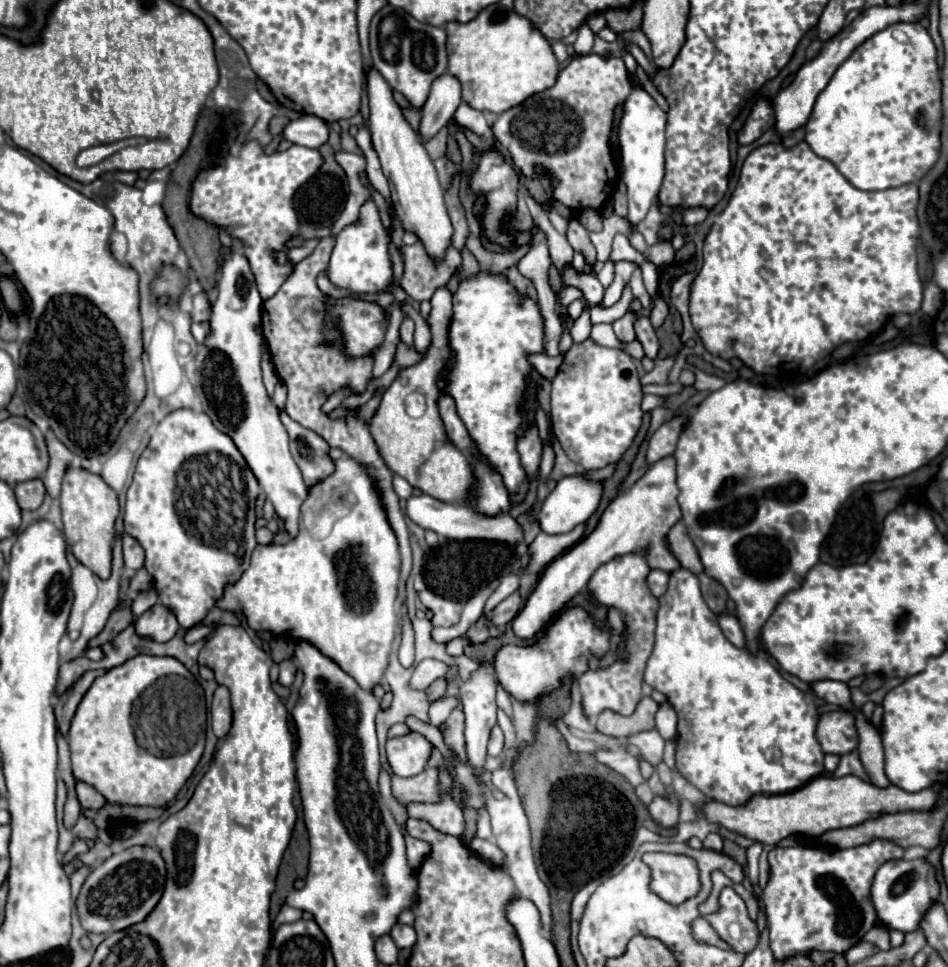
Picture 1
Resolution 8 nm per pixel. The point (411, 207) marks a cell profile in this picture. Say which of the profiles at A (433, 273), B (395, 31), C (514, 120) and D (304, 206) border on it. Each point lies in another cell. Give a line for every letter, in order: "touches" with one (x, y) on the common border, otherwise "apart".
A: touches (434, 257)
B: touches (383, 77)
C: apart
D: apart

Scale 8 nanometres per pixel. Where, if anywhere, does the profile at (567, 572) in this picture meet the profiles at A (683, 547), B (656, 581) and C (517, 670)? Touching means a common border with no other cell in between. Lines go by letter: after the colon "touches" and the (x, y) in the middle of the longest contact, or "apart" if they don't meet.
A: touches (668, 546)
B: touches (660, 569)
C: touches (551, 620)

